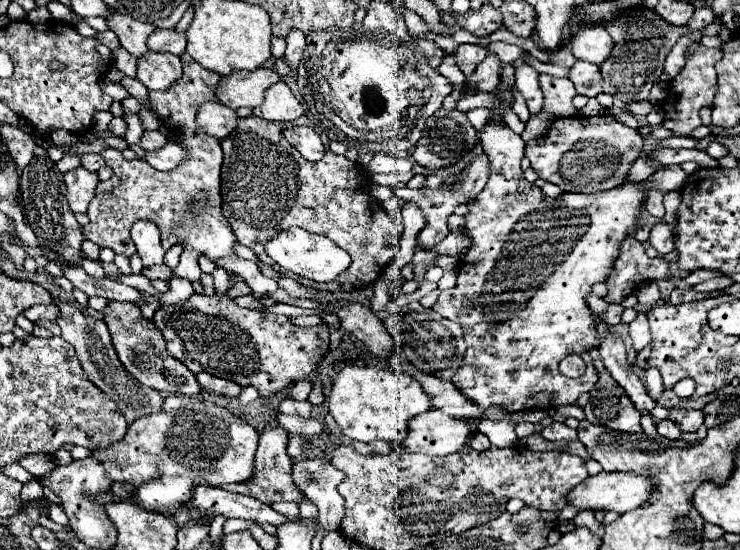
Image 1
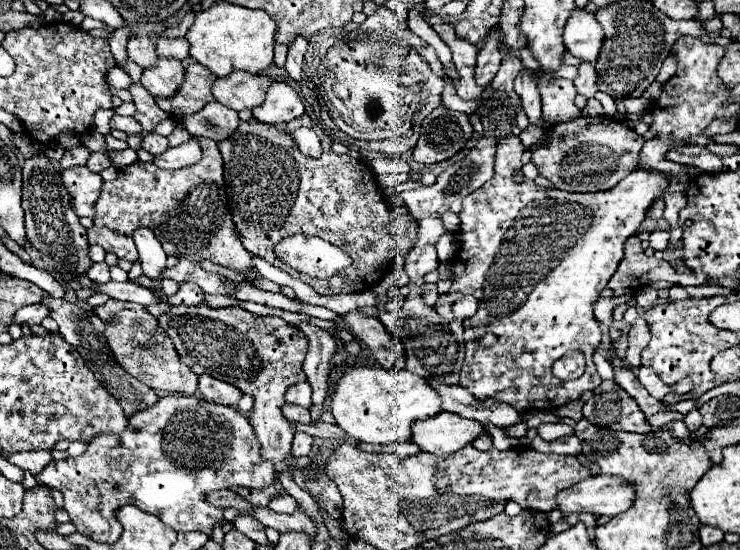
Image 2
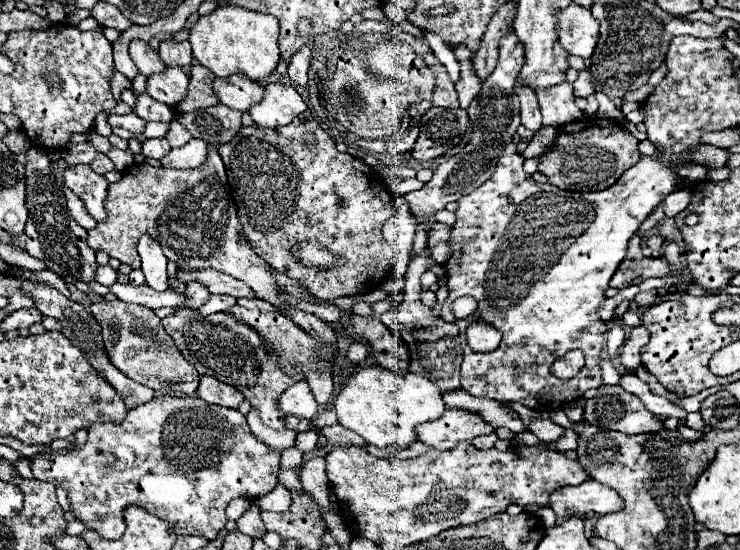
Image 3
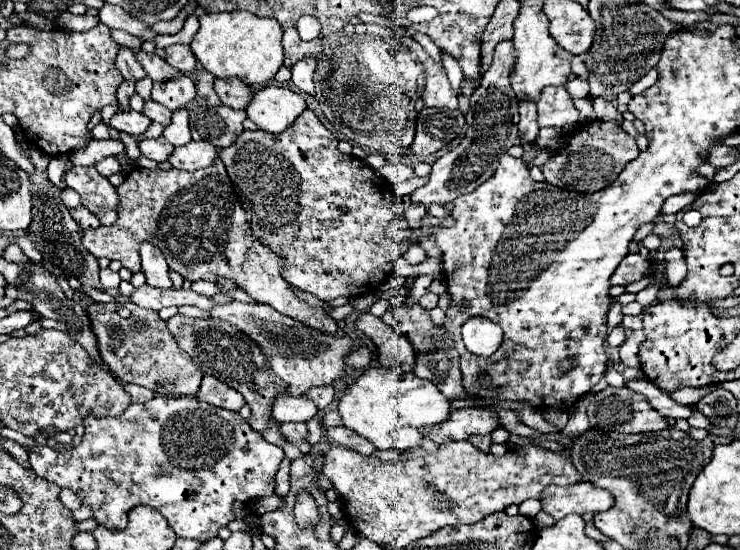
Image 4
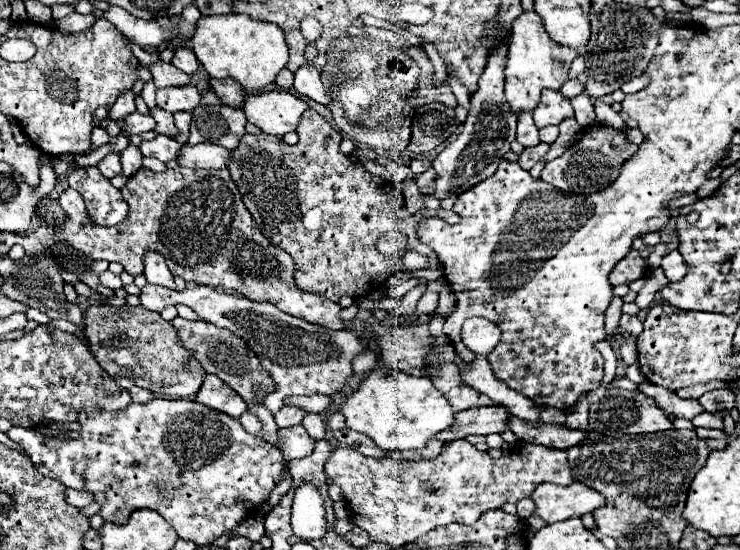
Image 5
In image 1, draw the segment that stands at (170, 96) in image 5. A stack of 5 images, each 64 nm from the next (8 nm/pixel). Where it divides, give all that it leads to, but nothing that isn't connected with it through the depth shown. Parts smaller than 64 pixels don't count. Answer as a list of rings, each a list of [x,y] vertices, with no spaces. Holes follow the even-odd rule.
[[[148,52],[138,60],[138,80],[148,90],[168,90],[182,76],[182,62],[172,54]]]

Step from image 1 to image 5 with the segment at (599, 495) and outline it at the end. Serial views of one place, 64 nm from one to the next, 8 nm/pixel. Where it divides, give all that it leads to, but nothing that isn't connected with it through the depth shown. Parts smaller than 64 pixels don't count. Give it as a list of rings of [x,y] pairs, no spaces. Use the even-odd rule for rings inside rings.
[[[572,482],[568,486],[556,486],[556,484],[538,484],[536,490],[532,492],[532,500],[534,500],[534,516],[542,518],[546,524],[554,524],[554,522],[562,522],[566,518],[572,516],[584,516],[588,512],[594,512],[594,508],[600,508],[600,504],[604,504],[604,496],[598,496],[596,490],[584,486],[582,482]]]

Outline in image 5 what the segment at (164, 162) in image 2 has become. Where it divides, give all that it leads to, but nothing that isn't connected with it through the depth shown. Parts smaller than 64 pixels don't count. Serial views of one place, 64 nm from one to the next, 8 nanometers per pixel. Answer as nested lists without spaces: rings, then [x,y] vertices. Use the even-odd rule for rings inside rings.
[[[216,144],[184,146],[178,160],[180,160],[180,166],[186,166],[186,168],[222,170],[222,168],[228,168],[228,162],[232,160],[232,150]]]

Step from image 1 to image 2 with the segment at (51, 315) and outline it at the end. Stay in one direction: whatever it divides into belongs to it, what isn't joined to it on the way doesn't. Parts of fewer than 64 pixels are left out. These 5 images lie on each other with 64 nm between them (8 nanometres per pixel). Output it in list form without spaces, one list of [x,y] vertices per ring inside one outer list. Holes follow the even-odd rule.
[[[32,304],[20,308],[20,312],[14,314],[14,324],[40,324],[42,318],[48,316],[48,308],[42,308],[42,304]]]

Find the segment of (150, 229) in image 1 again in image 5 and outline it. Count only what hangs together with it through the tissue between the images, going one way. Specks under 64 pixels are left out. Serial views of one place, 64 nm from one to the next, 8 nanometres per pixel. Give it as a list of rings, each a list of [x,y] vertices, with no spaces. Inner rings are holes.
[[[148,252],[148,256],[144,258],[144,266],[146,266],[144,276],[150,284],[160,284],[160,286],[166,286],[166,288],[172,288],[172,290],[176,288],[174,276],[166,266],[164,256],[160,256],[158,252]]]

